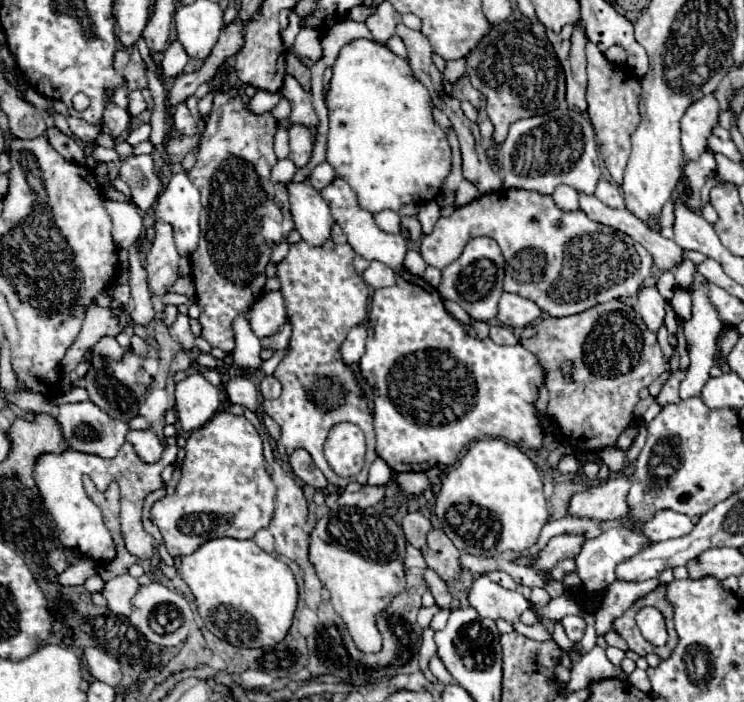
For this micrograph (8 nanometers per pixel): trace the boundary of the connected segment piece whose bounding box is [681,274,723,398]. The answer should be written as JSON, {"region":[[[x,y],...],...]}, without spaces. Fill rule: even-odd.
{"region":[[[695,274],[695,288],[691,290],[691,298],[693,298],[693,318],[689,322],[685,322],[685,326],[683,326],[685,338],[689,344],[691,368],[687,370],[687,378],[681,384],[681,398],[701,394],[703,384],[709,380],[709,370],[711,370],[711,366],[715,366],[713,354],[717,348],[717,336],[723,330],[719,314],[715,312],[715,308],[711,308],[711,302],[707,300],[707,280],[703,280],[703,276],[699,276],[699,274]]]}

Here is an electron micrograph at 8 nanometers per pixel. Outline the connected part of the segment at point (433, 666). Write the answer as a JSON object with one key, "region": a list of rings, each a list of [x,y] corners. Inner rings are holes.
{"region":[[[433,656],[433,658],[429,660],[429,670],[431,670],[431,674],[433,674],[437,680],[441,680],[441,682],[449,684],[451,674],[447,672],[447,668],[445,668],[445,666],[443,666],[443,662],[439,660],[439,656]]]}

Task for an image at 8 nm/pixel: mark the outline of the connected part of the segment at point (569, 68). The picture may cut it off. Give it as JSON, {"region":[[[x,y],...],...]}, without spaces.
{"region":[[[581,26],[575,28],[571,36],[571,54],[569,60],[565,60],[565,78],[567,78],[567,104],[579,112],[587,110],[585,102],[585,90],[587,90],[587,74],[585,74],[585,32]]]}

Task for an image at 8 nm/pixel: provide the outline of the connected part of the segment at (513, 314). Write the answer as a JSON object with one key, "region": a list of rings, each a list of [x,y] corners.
{"region":[[[505,292],[499,300],[499,314],[497,320],[509,328],[523,328],[533,324],[541,316],[541,308],[519,294]]]}

